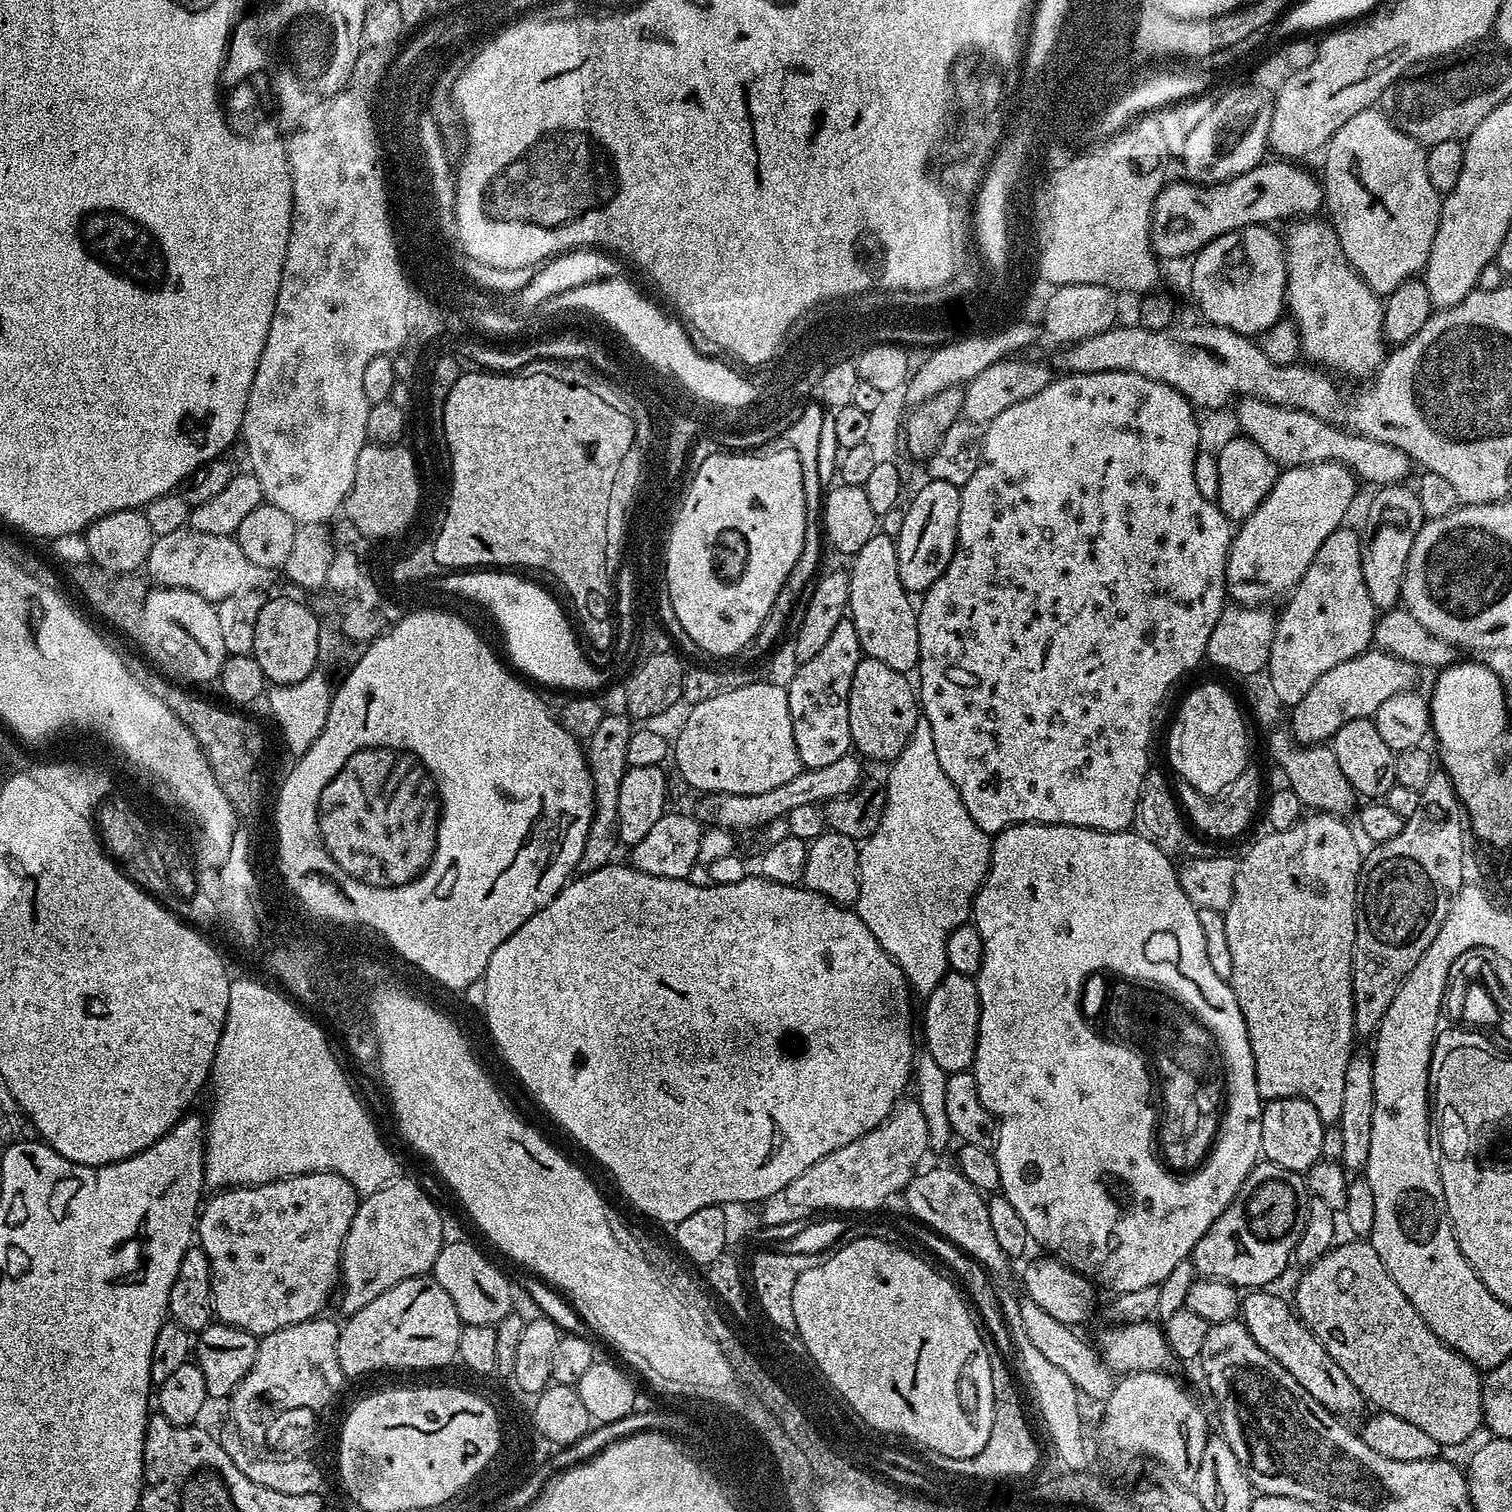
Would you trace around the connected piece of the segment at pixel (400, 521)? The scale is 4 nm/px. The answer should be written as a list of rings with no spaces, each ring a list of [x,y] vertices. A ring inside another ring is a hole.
[[[369,442],[358,454],[354,466],[354,486],[350,486],[350,494],[344,499],[342,512],[347,520],[354,522],[361,537],[375,538],[379,533],[394,532],[397,528],[405,528],[405,525],[415,521],[417,513],[421,511],[422,472],[416,469],[417,457],[414,455],[413,449],[404,447],[403,443],[373,444]]]

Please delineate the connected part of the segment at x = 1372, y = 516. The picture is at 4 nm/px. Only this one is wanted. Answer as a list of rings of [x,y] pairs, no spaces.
[[[1403,483],[1389,484],[1381,487],[1380,492],[1368,504],[1368,536],[1363,541],[1362,578],[1366,582],[1366,590],[1370,590],[1370,598],[1378,610],[1397,607],[1401,603],[1402,582],[1406,562],[1410,558],[1410,550],[1414,546],[1414,538],[1426,521],[1422,514],[1422,506],[1418,506],[1418,498],[1411,487]]]

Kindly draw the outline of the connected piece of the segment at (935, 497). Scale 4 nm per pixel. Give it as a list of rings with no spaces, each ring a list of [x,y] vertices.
[[[929,479],[904,508],[905,522],[901,533],[894,537],[898,554],[898,578],[909,594],[923,594],[950,566],[958,538],[960,489],[950,482]]]

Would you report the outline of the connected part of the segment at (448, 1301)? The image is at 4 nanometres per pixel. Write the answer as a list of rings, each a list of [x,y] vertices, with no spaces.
[[[432,1275],[406,1278],[340,1324],[338,1362],[348,1378],[383,1368],[440,1368],[457,1359],[461,1327],[453,1299]]]

